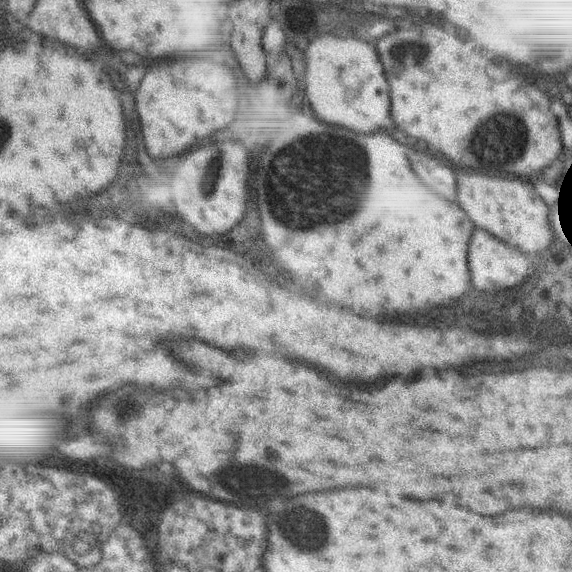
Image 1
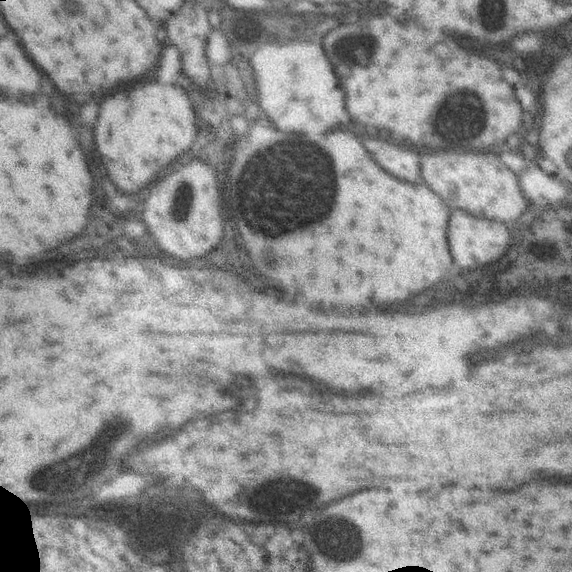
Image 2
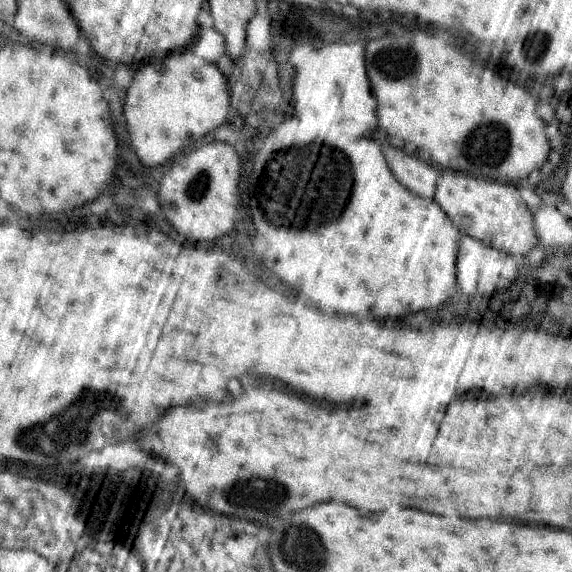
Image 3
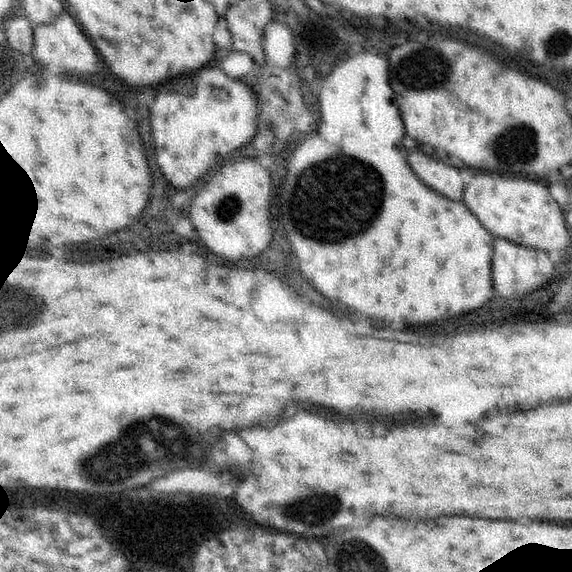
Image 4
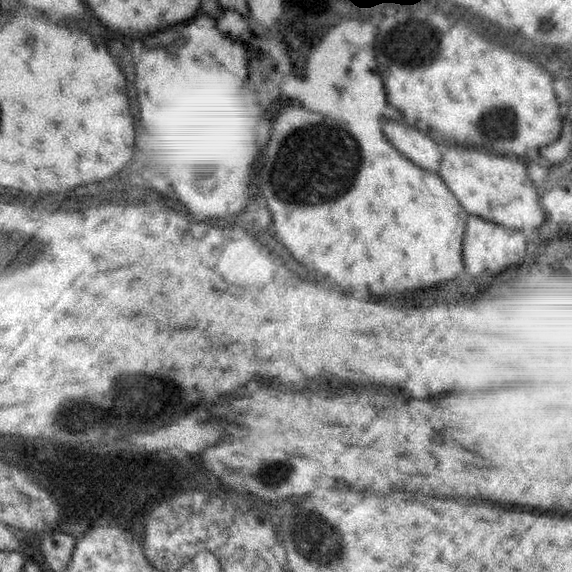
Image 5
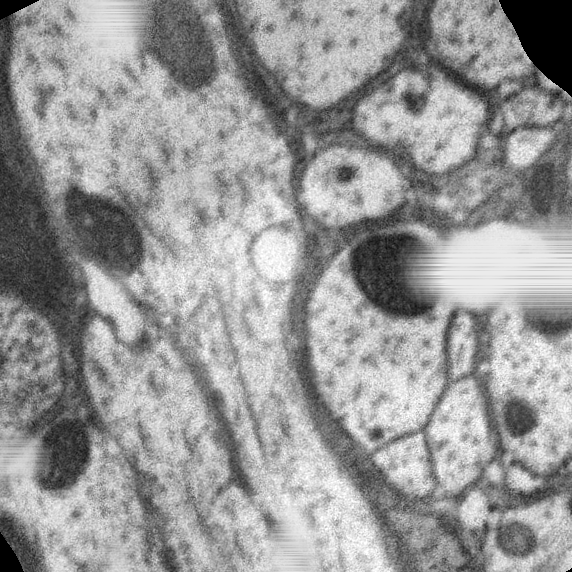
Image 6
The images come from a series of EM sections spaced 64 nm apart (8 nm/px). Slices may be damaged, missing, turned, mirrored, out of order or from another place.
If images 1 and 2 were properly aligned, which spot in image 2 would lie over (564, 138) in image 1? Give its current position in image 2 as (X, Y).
(521, 108)

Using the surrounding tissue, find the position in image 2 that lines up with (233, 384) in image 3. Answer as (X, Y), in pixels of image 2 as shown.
(250, 391)

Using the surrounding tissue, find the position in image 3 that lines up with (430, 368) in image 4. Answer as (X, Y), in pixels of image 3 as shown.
(390, 359)

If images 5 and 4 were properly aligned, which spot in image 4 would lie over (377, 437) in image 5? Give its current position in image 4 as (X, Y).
(421, 464)

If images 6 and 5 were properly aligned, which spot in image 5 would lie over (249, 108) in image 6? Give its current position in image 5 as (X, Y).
(103, 220)

